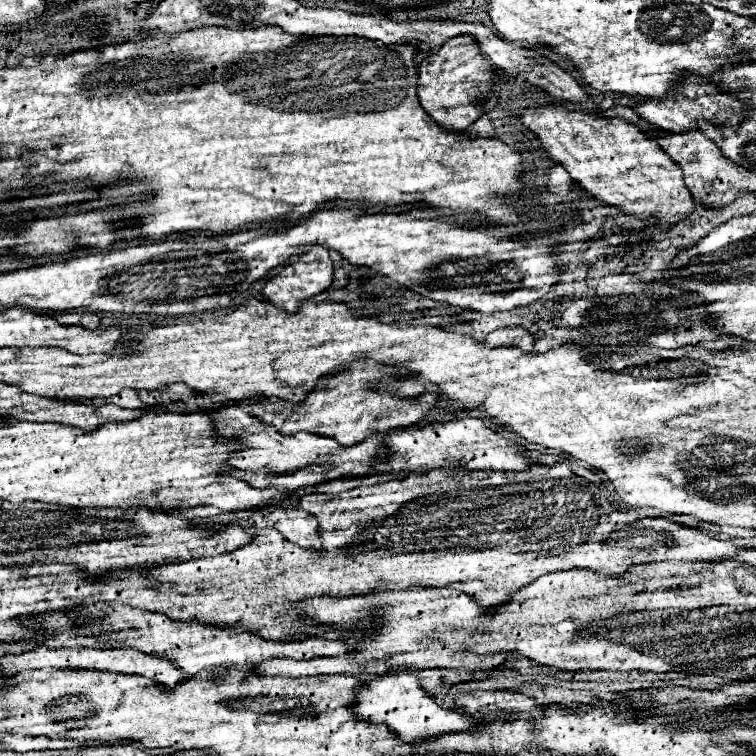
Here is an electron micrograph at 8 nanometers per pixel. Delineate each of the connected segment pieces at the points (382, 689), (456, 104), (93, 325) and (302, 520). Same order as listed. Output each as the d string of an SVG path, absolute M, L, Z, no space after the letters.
M412 672L386 674L380 680L366 680L366 684L368 688L362 690L354 702L356 718L376 722L376 724L386 724L404 742L414 742L414 740L424 740L444 732L462 732L462 730L474 728L474 722L462 712L438 706L428 696L428 692L422 690L422 686L418 684Z
M464 34L458 38L450 38L440 46L438 52L430 54L418 72L418 98L422 108L444 128L450 130L466 130L476 118L482 116L486 100L496 94L496 86L502 84L500 76L506 72L496 72L488 58L480 52L478 42Z
M82 312L82 314L78 314L78 320L80 320L80 322L76 322L76 324L80 324L82 328L88 328L88 330L96 330L96 328L100 326L100 316L96 316L96 314L92 314L92 312Z
M286 508L252 510L248 516L248 522L256 530L276 528L282 536L286 536L288 540L304 548L316 548L316 550L320 548L318 520L300 508L294 508L294 516Z

